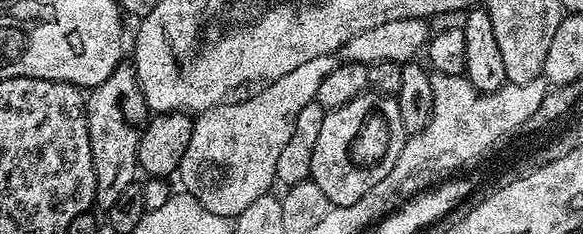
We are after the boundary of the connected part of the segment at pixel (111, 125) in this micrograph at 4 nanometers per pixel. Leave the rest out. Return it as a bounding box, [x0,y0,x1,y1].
[87,63,150,211]

